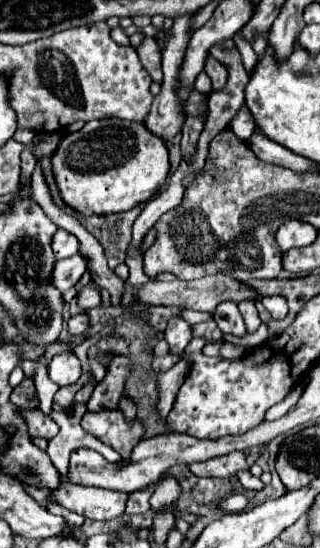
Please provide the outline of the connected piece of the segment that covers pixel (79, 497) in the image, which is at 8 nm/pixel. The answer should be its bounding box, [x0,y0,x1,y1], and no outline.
[52,482,128,520]

